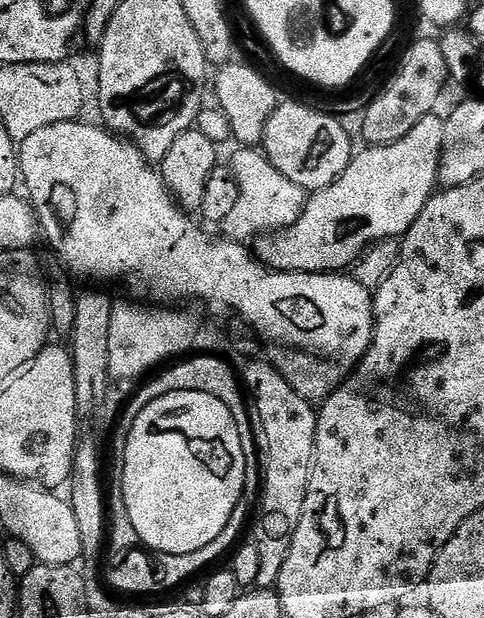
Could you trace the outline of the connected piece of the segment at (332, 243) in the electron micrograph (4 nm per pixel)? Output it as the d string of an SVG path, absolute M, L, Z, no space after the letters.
M433 114L422 118L422 122L418 122L418 126L414 126L414 130L410 130L410 134L406 134L406 138L398 138L398 142L393 144L373 144L364 146L353 155L352 161L346 166L346 170L334 182L330 182L330 186L326 186L322 190L311 193L304 201L304 209L298 218L298 222L294 222L294 226L290 226L286 230L277 230L275 232L266 232L256 237L254 241L254 255L261 264L265 264L271 268L273 272L330 272L339 273L347 266L355 265L356 261L368 251L369 247L377 244L380 240L395 240L403 238L410 230L410 226L414 226L414 222L418 218L418 214L422 214L422 210L426 206L426 202L437 191L438 177L440 175L440 155L442 154L442 134L444 133L445 117L440 114Z

